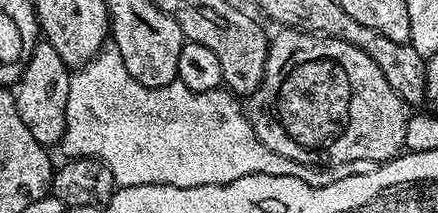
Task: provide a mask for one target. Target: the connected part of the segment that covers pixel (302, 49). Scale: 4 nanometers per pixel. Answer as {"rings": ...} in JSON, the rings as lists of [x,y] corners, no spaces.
{"rings":[[[279,29],[274,32],[267,48],[267,60],[265,61],[265,73],[259,87],[249,96],[249,118],[253,129],[257,133],[259,140],[273,153],[281,153],[281,157],[289,157],[292,164],[298,163],[359,163],[364,159],[364,164],[378,165],[388,159],[395,158],[404,150],[405,125],[407,124],[408,108],[405,106],[402,97],[385,81],[385,73],[377,69],[377,61],[369,57],[357,45],[349,45],[340,39],[330,39],[327,35],[311,35],[307,31],[292,31],[290,29]]]}

